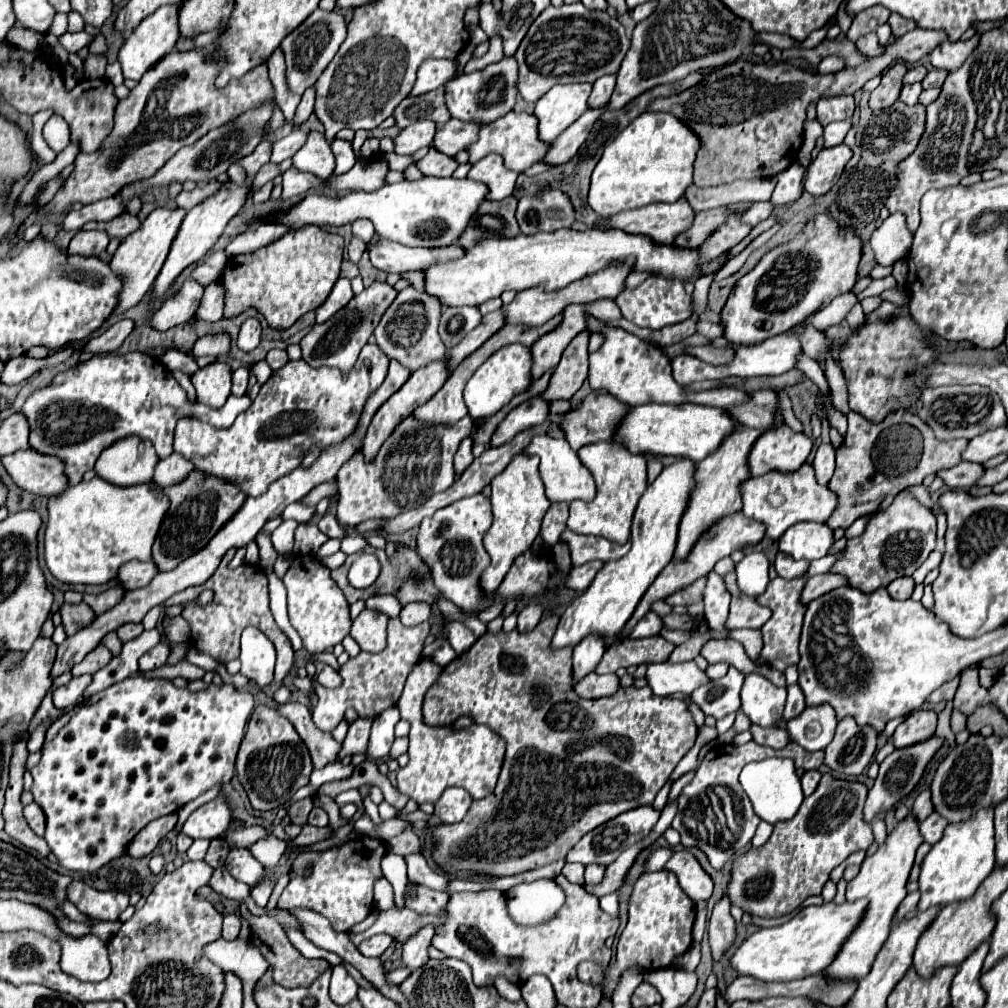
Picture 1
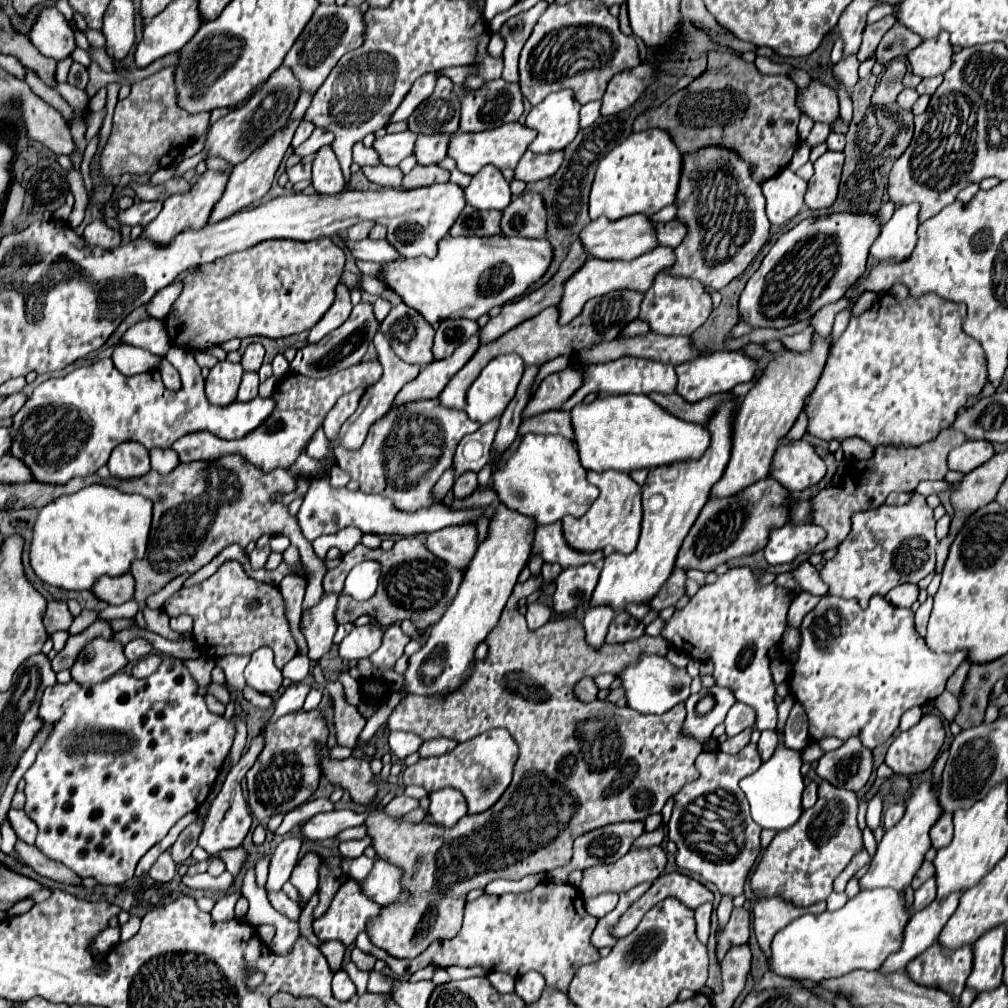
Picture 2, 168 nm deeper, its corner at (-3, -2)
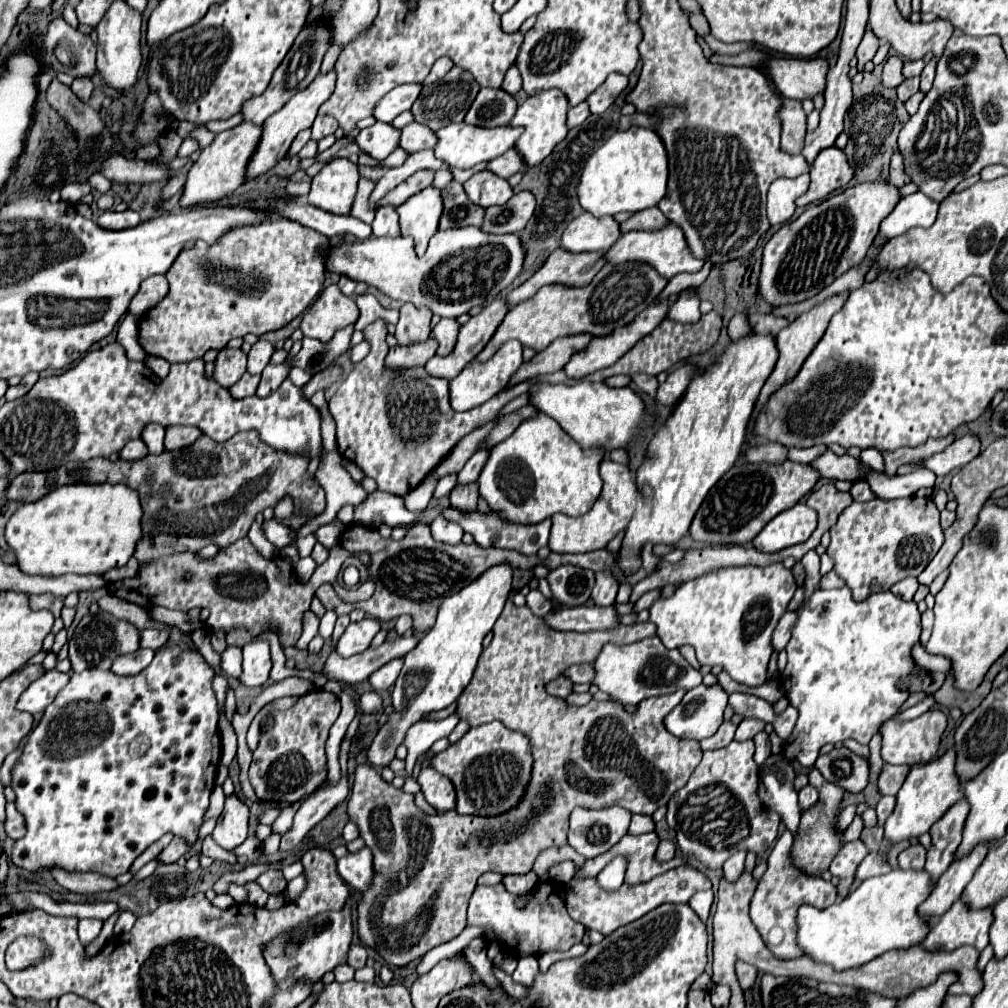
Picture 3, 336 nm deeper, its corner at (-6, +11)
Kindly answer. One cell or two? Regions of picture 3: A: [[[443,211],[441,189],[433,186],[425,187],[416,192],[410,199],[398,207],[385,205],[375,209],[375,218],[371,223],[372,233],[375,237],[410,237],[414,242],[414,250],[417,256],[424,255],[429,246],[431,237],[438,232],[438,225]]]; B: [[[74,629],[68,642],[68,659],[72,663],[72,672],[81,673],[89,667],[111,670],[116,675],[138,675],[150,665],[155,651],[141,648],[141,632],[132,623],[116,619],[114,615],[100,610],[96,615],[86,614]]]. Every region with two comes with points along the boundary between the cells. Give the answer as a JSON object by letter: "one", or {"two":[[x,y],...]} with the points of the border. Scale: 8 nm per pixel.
{"A":{"two":[[395,208],[398,222],[401,235]]},"B":{"two":[[140,648],[134,652],[120,654],[111,663],[109,669]]}}

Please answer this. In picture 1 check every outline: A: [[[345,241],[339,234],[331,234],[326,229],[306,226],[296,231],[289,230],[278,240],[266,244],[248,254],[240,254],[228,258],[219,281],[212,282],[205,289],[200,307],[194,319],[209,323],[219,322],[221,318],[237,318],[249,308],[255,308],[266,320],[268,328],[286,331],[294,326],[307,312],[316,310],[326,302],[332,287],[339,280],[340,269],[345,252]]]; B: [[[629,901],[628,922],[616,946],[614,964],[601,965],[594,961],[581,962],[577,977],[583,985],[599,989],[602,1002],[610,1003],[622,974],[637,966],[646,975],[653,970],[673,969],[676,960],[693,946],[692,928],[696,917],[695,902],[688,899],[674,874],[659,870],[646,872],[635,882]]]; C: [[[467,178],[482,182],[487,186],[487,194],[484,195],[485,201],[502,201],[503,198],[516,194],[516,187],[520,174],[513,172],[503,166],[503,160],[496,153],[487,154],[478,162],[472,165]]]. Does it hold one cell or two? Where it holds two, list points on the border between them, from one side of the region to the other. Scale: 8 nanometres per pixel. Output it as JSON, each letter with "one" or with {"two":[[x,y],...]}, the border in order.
{"A":{"two":[[220,280],[223,288],[223,316]]},"B":"one","C":"one"}

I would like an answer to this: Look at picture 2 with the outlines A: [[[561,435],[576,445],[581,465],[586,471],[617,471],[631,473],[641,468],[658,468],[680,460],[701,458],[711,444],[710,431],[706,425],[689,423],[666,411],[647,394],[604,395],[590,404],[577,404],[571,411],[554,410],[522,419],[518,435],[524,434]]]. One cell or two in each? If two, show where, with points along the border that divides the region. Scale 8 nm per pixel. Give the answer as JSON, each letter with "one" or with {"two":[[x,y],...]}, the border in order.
{"A":{"two":[[570,411],[573,440],[576,444]]}}

